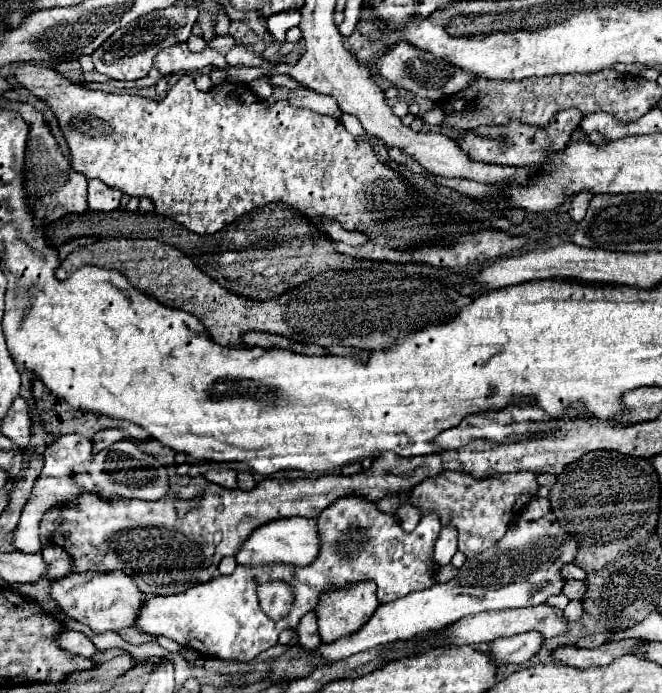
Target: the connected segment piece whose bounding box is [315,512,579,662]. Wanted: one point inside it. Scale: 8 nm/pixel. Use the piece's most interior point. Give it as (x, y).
(524, 568)

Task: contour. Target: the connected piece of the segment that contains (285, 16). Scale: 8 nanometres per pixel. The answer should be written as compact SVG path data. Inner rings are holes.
M289 10L289 12L281 12L281 14L273 14L271 18L267 18L267 24L279 24L279 32L271 32L273 38L277 42L285 42L285 34L289 28L297 26L301 20L301 14L297 10Z

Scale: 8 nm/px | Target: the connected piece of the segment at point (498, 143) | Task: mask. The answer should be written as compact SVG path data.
M565 108L557 112L547 126L531 126L521 120L511 120L503 126L479 126L467 132L455 132L451 138L459 144L459 148L475 162L485 164L501 164L501 166L537 166L543 164L547 148L561 150L571 140L571 134L581 126L581 112L577 108Z

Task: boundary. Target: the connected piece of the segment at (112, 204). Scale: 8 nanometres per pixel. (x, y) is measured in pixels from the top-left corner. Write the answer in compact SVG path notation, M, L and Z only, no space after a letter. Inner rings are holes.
M91 180L89 182L89 196L87 204L91 210L101 210L101 212L113 212L119 208L123 192L117 188L109 188L101 184L101 180Z

